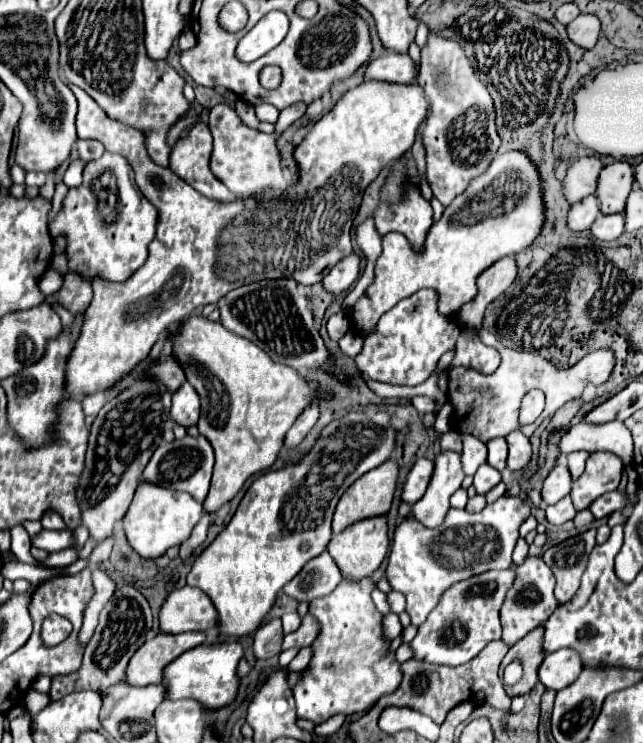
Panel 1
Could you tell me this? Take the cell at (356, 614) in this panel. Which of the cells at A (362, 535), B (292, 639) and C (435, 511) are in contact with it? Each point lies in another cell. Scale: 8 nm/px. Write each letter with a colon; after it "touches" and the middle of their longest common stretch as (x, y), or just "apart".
A: touches (356, 581)
B: touches (320, 626)
C: apart

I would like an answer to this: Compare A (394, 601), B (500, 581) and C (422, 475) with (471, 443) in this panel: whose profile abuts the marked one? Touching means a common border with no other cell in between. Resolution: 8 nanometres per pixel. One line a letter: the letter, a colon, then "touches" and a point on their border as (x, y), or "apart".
A: apart
B: apart
C: apart

